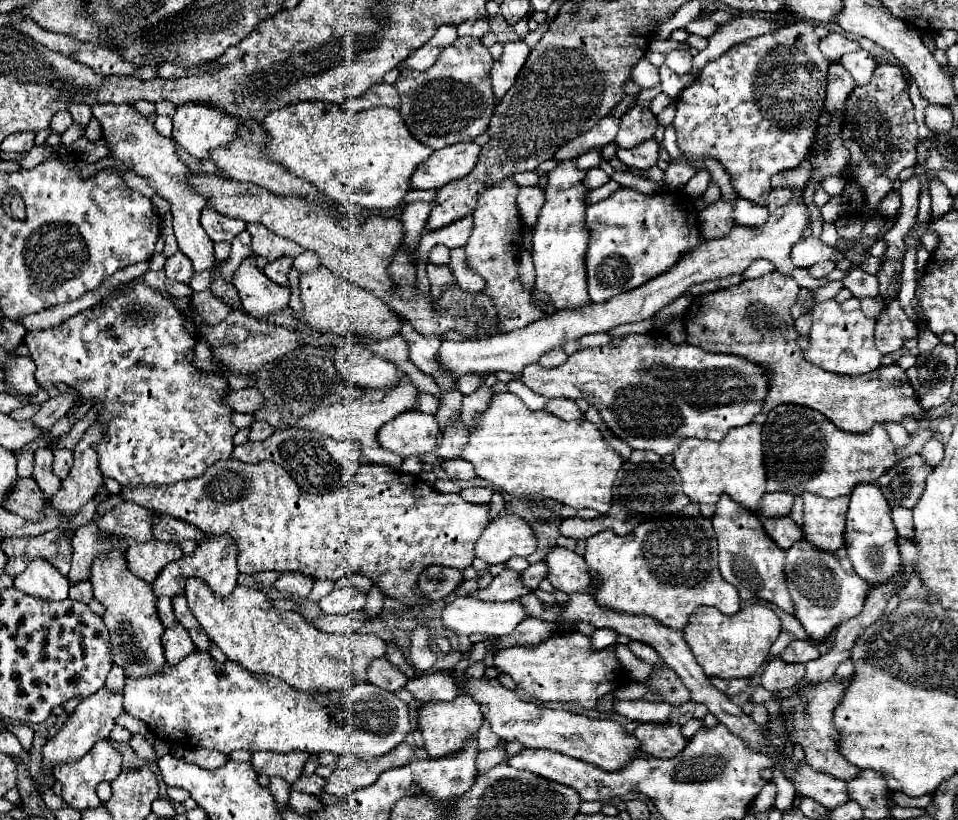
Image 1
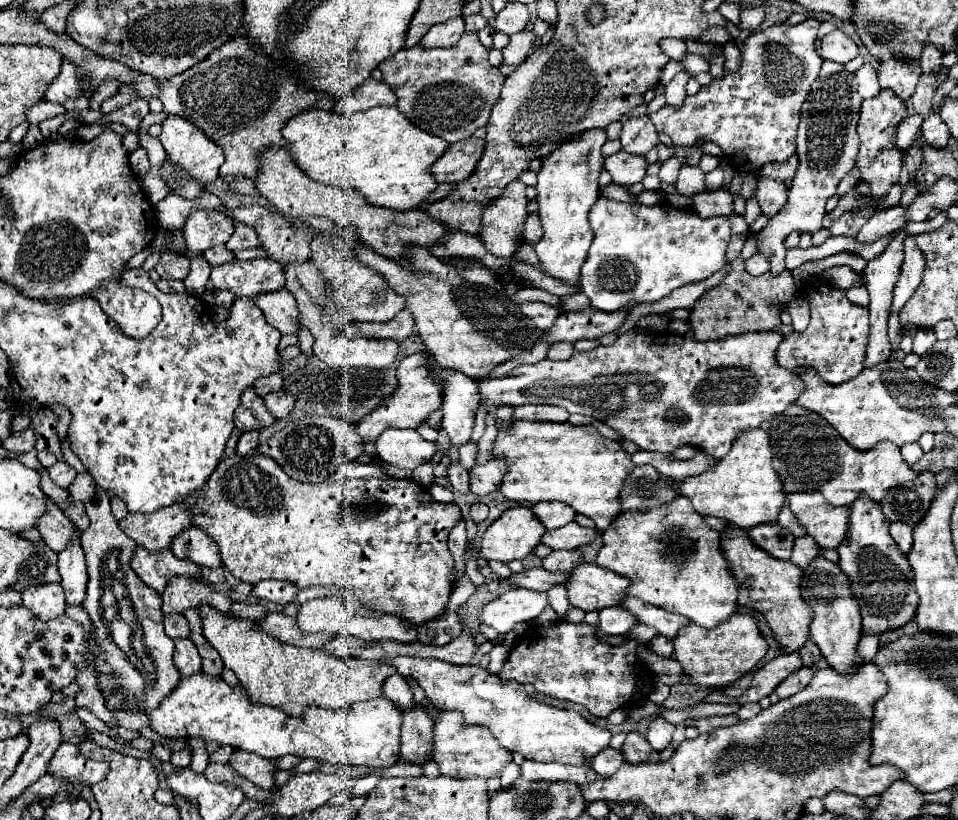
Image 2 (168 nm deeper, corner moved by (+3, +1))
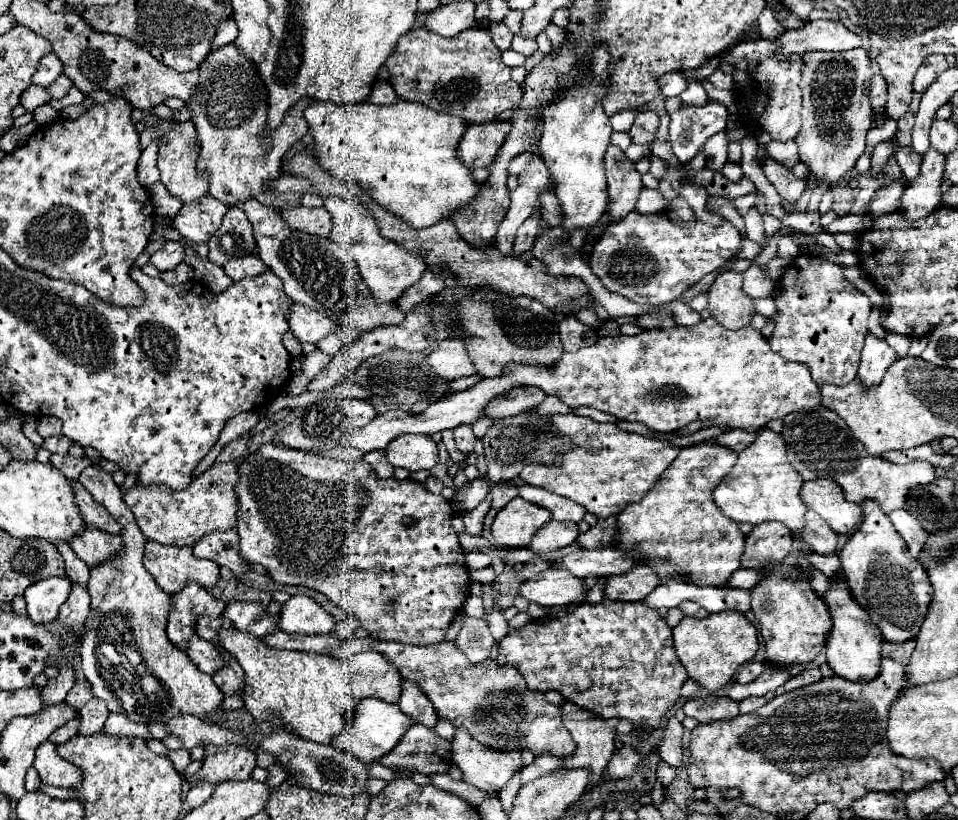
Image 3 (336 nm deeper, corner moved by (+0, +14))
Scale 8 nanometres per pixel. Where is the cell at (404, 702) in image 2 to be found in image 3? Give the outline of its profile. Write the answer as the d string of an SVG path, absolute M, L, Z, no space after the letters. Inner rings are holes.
M403 679L403 685L401 685L401 697L399 697L399 703L401 711L405 715L409 715L411 719L427 725L427 727L435 727L437 723L437 715L435 715L435 709L433 705L429 705L429 699L421 693L421 689L417 689L417 685L413 685L411 681L405 681Z

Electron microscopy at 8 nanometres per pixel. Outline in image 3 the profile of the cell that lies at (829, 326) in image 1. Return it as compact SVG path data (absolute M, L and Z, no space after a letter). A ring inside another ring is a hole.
M799 255L781 277L775 331L769 345L787 361L805 363L815 383L847 385L857 377L861 345L867 335L871 301L849 283L835 263L822 257Z

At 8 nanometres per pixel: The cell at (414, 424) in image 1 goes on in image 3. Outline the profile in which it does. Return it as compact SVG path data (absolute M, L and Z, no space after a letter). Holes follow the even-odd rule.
M401 435L387 445L385 457L391 465L409 471L431 469L437 465L437 443L429 435Z

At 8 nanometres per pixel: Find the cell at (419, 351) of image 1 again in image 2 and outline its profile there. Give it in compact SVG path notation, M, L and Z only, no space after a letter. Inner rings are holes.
M434 360L428 362L434 378L444 386L442 402L442 428L448 432L448 438L454 446L470 442L474 428L474 410L478 406L478 382L458 374L456 370L442 370Z

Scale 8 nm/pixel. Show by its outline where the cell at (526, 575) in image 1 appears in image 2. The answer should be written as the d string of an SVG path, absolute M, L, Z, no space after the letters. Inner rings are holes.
M554 550L548 558L542 560L542 566L548 570L570 570L584 562L578 550Z

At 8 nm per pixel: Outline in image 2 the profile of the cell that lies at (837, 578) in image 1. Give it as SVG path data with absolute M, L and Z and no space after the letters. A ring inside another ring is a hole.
M818 556L802 574L802 596L806 604L814 610L814 620L810 624L810 640L814 640L838 674L856 672L864 660L858 656L858 642L862 636L862 618L858 614L858 602L850 598L850 586L846 586L846 576L840 574L838 564Z

